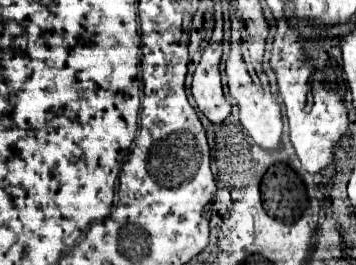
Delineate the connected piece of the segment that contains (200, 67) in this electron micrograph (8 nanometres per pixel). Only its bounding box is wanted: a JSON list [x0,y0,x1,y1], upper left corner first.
[191,26,231,124]

